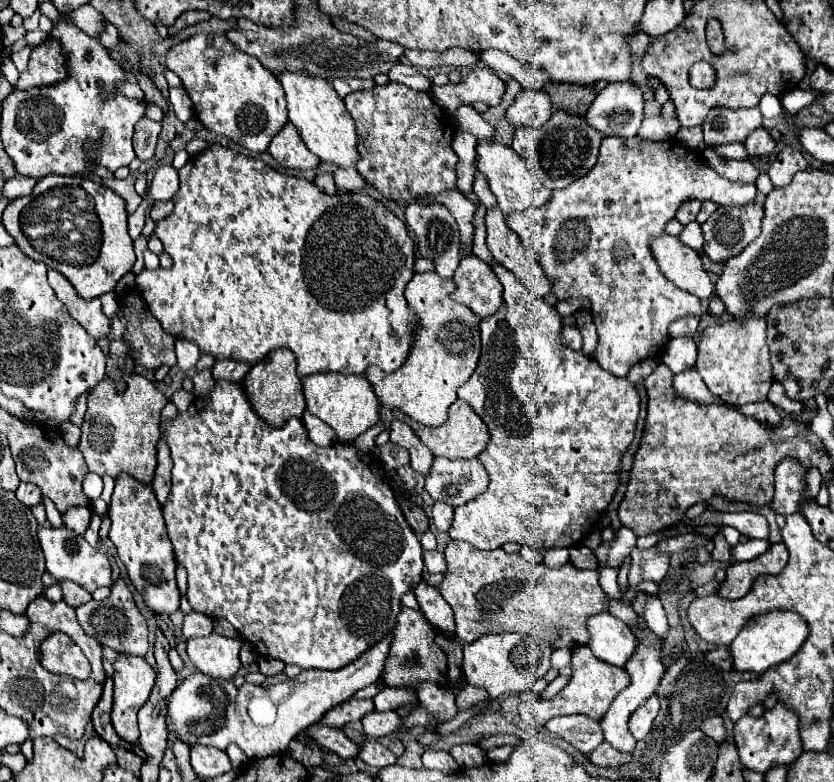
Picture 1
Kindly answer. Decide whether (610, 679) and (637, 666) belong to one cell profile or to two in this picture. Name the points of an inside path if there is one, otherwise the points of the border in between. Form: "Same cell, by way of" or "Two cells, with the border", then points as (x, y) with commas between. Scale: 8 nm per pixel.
Two cells, with the border (600, 721), (607, 713), (607, 710), (609, 710), (609, 706), (615, 699), (615, 696), (630, 684), (629, 673), (626, 673), (624, 668)

